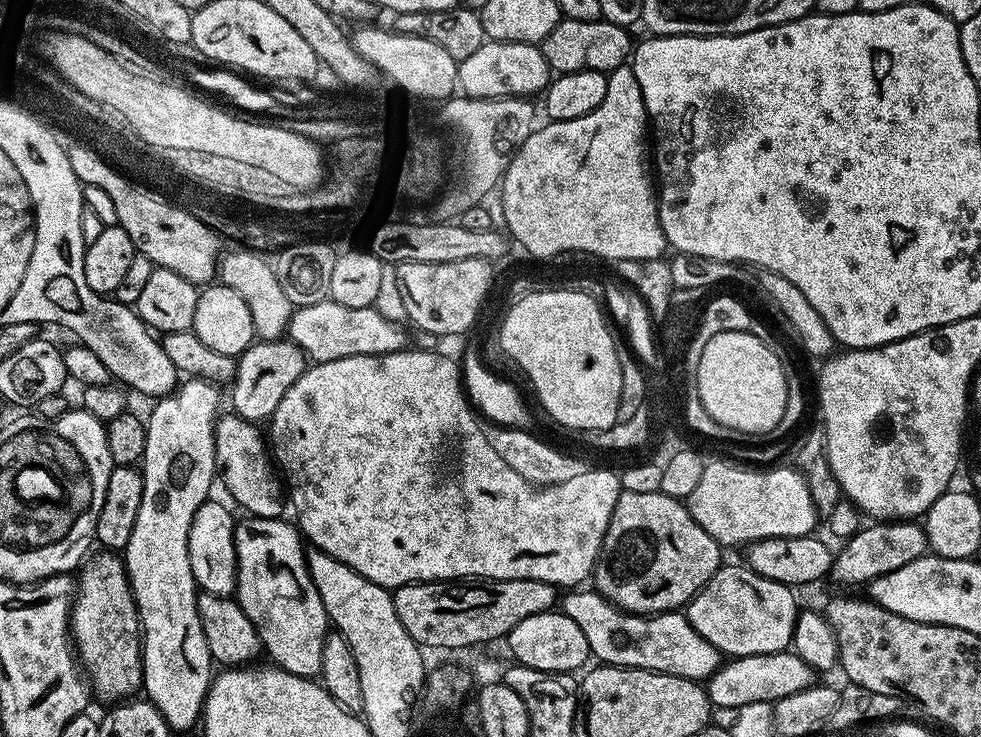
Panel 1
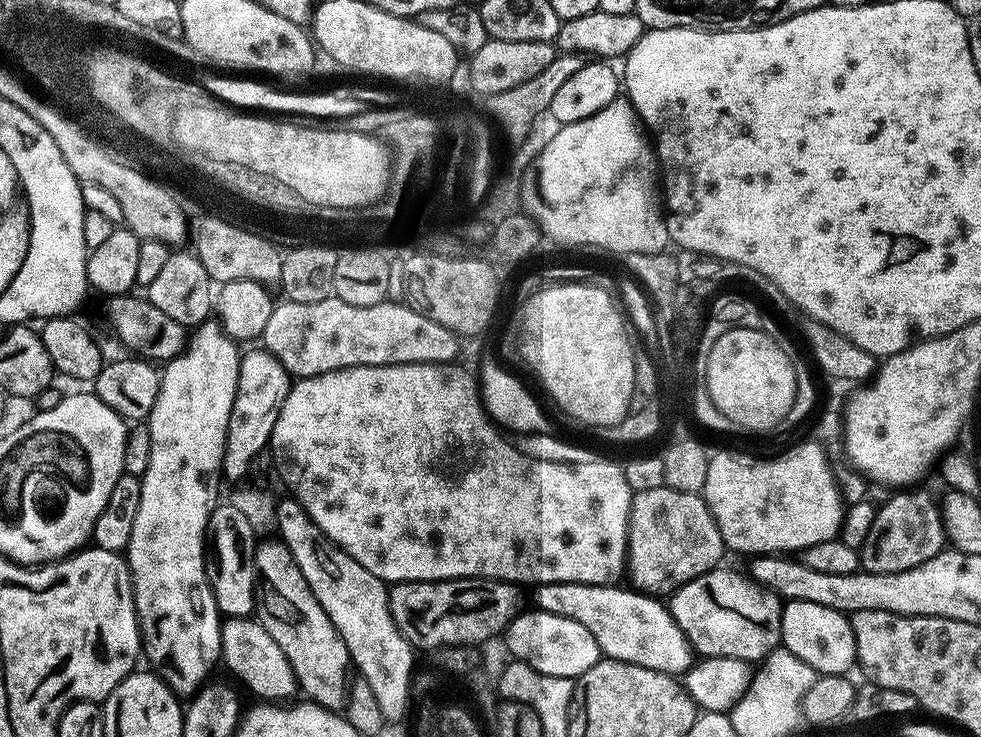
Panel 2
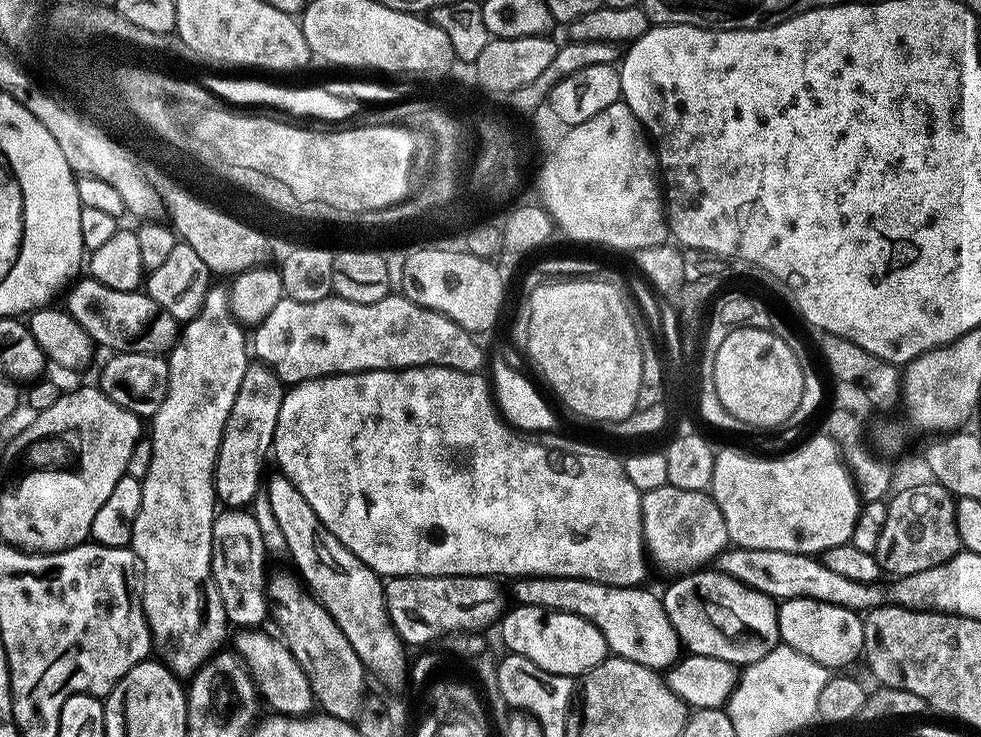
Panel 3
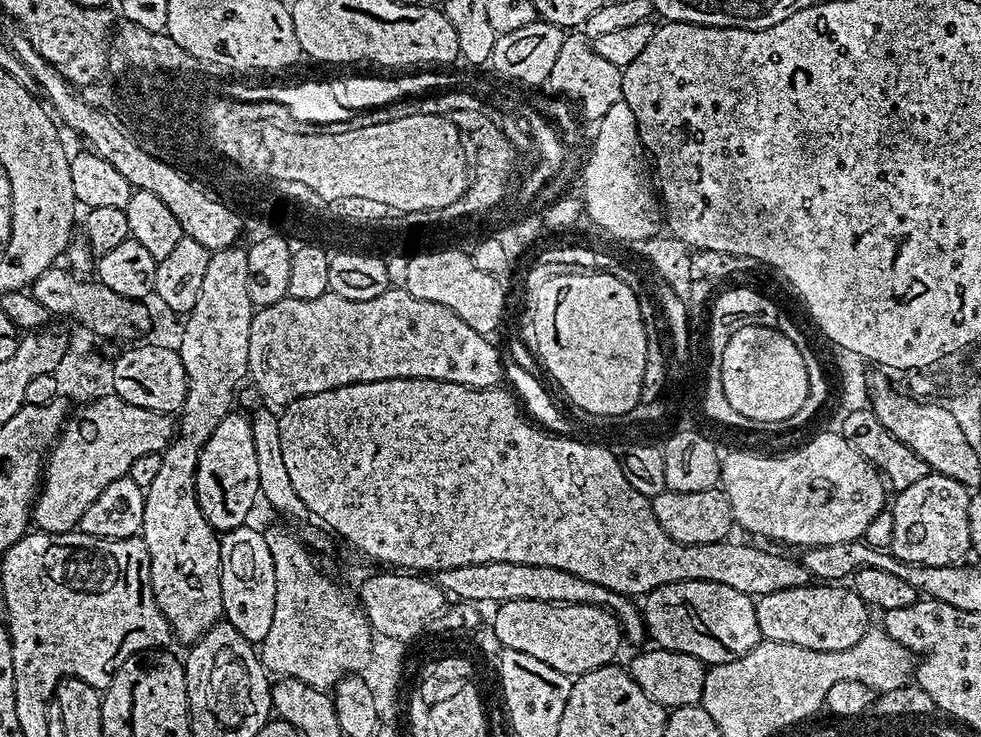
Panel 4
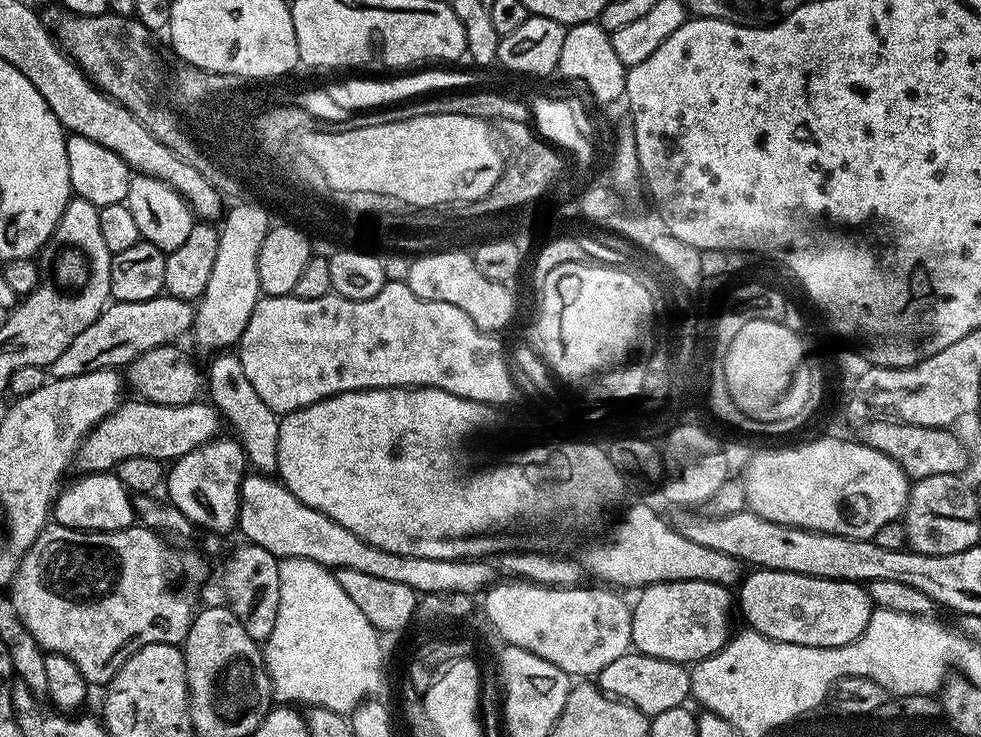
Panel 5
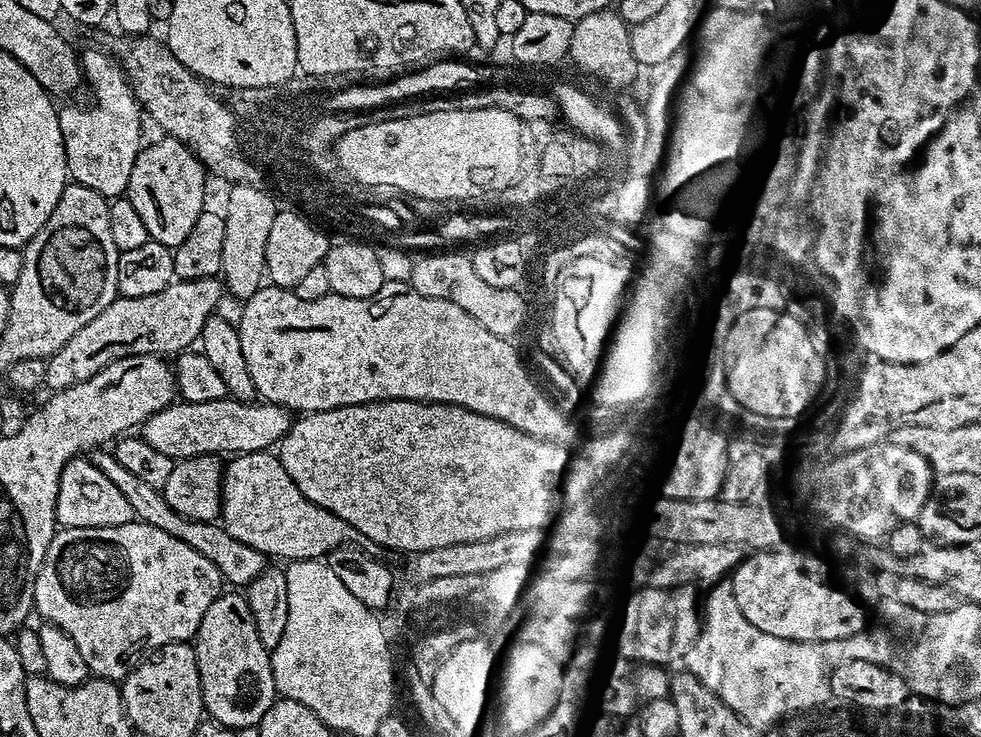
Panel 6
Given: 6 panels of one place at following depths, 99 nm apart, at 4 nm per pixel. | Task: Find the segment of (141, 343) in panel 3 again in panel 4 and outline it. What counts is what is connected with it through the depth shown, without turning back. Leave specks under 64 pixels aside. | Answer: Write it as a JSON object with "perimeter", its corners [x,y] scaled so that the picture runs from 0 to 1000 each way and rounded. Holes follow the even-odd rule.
{"perimeter":[[[61,362],[48,364],[31,387],[31,400],[43,410],[50,426],[54,430],[74,429],[88,449],[98,456],[108,456],[112,461],[122,461],[125,456],[150,457],[147,455],[155,445],[155,423],[147,407],[134,407],[124,399],[116,399],[116,393],[102,384],[101,379],[81,380],[76,368]]]}

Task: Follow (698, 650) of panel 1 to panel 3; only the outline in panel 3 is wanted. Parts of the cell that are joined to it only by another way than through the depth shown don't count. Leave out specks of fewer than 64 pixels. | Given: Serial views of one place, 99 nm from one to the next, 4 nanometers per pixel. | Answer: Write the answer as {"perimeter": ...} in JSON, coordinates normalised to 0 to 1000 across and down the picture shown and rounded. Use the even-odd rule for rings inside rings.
{"perimeter":[[[531,782],[523,786],[522,809],[527,821],[535,820],[545,825],[558,825],[564,830],[580,830],[586,836],[592,836],[600,841],[618,866],[620,882],[623,889],[633,890],[642,898],[650,898],[654,904],[666,909],[680,909],[694,894],[695,875],[691,860],[685,853],[681,834],[672,807],[660,803],[660,796],[646,798],[621,798],[618,792],[590,787],[589,784],[577,784],[576,782]]]}

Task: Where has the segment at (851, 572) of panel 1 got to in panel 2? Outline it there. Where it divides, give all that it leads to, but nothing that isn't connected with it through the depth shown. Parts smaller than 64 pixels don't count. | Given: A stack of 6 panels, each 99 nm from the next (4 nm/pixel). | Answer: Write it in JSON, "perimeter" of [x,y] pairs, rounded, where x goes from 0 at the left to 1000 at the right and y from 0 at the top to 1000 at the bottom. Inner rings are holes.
{"perimeter":[[[919,665],[909,670],[901,685],[892,691],[892,700],[883,725],[882,735],[875,745],[877,771],[891,779],[915,779],[940,763],[948,763],[956,750],[963,748],[962,704],[958,700],[958,684],[950,680],[946,668]]]}

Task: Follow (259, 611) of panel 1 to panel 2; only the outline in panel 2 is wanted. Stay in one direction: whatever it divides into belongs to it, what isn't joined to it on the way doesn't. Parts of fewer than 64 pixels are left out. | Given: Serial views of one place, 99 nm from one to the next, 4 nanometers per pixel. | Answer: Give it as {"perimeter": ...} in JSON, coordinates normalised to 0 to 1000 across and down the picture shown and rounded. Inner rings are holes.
{"perimeter":[[[278,730],[278,733],[271,734],[270,738],[269,734],[262,737],[261,779],[264,796],[267,799],[267,825],[269,820],[270,828],[281,840],[270,840],[268,843],[269,852],[275,860],[275,866],[279,866],[279,871],[283,871],[287,887],[292,890],[292,898],[300,909],[303,929],[308,935],[308,939],[314,943],[311,946],[317,954],[326,955],[330,961],[339,963],[350,962],[353,948],[353,929],[357,923],[355,919],[357,897],[353,871],[349,871],[345,855],[340,855],[340,844],[336,844],[332,828],[328,828],[328,822],[324,822],[324,811],[320,811],[312,784],[308,784],[308,773],[304,773],[304,763],[300,763],[296,746],[284,731]]]}

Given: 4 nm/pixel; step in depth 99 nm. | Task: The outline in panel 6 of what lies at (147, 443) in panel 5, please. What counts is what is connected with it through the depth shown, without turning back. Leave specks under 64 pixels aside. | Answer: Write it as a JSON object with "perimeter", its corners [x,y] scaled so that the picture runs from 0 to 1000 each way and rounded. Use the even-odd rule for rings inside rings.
{"perimeter":[[[229,540],[218,545],[176,545],[171,552],[161,556],[145,577],[146,597],[157,611],[169,616],[177,627],[193,624],[199,619],[220,619],[224,613],[244,616],[246,613],[272,613],[278,605],[284,604],[290,590],[298,582],[300,564],[293,554],[272,545],[250,545]]]}

